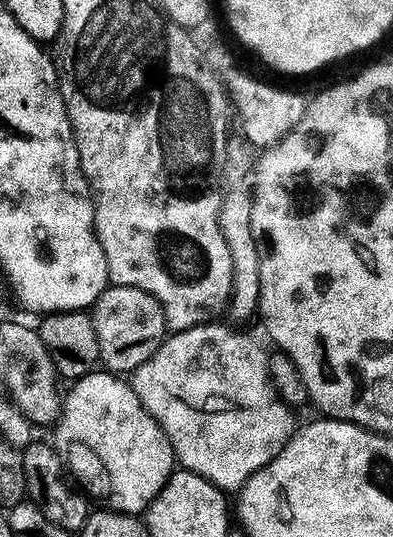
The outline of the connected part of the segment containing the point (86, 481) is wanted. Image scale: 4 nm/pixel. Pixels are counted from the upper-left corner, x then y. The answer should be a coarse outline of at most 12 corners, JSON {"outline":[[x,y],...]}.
{"outline":[[73,382],[56,426],[69,476],[142,515],[176,472],[133,384]]}

